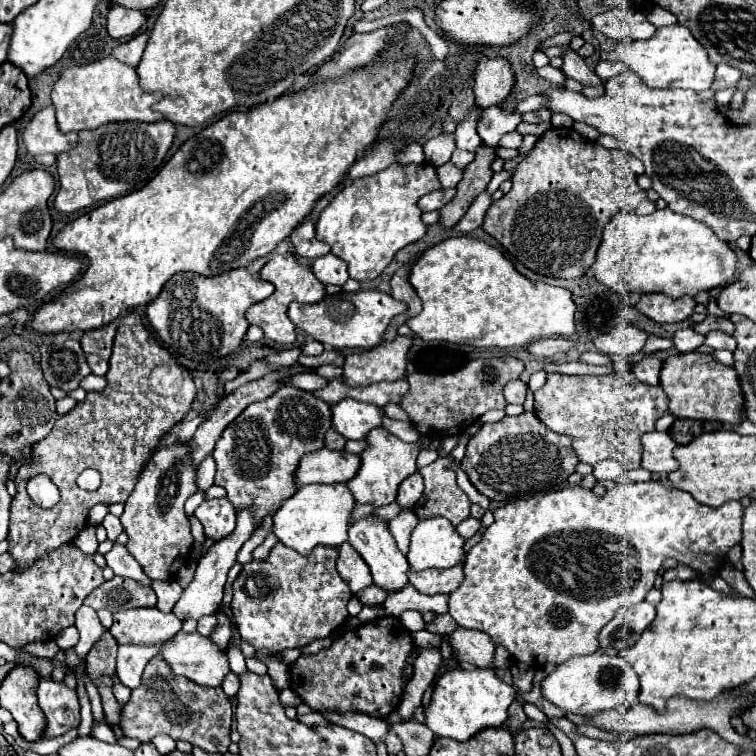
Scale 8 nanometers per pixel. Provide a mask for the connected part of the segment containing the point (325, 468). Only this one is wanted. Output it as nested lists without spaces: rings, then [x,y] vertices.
[[[319,449],[303,455],[295,471],[295,485],[303,487],[311,483],[323,483],[323,485],[347,483],[351,475],[357,473],[357,469],[359,469],[359,455],[347,451]]]

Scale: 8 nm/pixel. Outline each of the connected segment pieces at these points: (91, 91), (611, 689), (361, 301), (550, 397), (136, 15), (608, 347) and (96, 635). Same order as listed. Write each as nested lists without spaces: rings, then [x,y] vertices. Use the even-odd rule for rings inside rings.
[[[105,57],[101,61],[77,65],[63,71],[51,91],[51,101],[57,111],[57,125],[63,133],[97,129],[103,123],[115,121],[161,121],[163,115],[153,111],[153,103],[157,103],[159,99],[159,93],[141,91],[135,69],[119,63],[113,57]]]
[[[601,651],[587,657],[573,657],[547,675],[541,683],[543,697],[557,705],[563,713],[597,715],[599,711],[609,711],[615,707],[631,707],[639,697],[639,679],[633,667],[621,657],[611,657]]]
[[[357,291],[357,293],[337,293],[327,295],[315,305],[291,303],[289,319],[303,329],[313,339],[321,341],[325,347],[333,349],[373,349],[383,341],[389,321],[407,311],[407,305],[393,299],[383,291]]]
[[[631,371],[603,377],[549,373],[547,383],[535,391],[535,415],[551,431],[571,435],[579,461],[587,465],[615,459],[625,467],[639,467],[641,435],[655,429],[655,421],[667,407],[669,399],[663,389],[643,385]]]
[[[113,5],[107,15],[107,31],[113,39],[127,39],[135,35],[145,25],[145,21],[147,21],[145,13]]]
[[[617,325],[613,331],[605,333],[605,335],[599,335],[593,343],[595,347],[605,353],[605,355],[635,355],[643,349],[647,341],[647,333],[633,327],[633,325]]]
[[[81,607],[77,613],[75,613],[75,627],[79,629],[79,635],[81,635],[81,639],[79,639],[79,643],[73,647],[73,651],[81,657],[81,659],[85,659],[87,657],[87,653],[91,651],[91,647],[107,633],[107,629],[101,625],[101,621],[99,621],[99,617],[97,617],[97,611],[95,609],[91,609],[91,607]]]

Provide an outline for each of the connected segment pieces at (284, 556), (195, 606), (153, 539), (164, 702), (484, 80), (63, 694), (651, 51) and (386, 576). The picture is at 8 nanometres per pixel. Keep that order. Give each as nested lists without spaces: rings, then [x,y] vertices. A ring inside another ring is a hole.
[[[277,543],[267,561],[251,561],[233,581],[231,611],[237,629],[257,651],[285,651],[305,647],[315,639],[323,639],[337,631],[349,617],[347,601],[351,589],[335,569],[337,549],[315,547],[309,557],[301,557],[289,547]]]
[[[251,507],[241,509],[241,511],[239,511],[239,525],[237,525],[237,529],[235,529],[229,537],[225,537],[225,539],[217,541],[213,547],[209,547],[209,551],[199,559],[197,571],[195,571],[195,579],[193,579],[191,585],[183,591],[181,599],[177,601],[177,605],[175,605],[175,609],[173,609],[173,613],[175,613],[179,619],[185,619],[185,617],[199,619],[199,617],[203,617],[203,615],[209,615],[209,613],[215,613],[215,611],[217,611],[217,607],[219,607],[219,603],[221,603],[221,599],[223,599],[223,587],[225,587],[225,581],[227,581],[227,571],[233,567],[233,563],[235,563],[235,559],[237,559],[239,547],[243,547],[243,543],[253,535],[255,527],[257,527],[257,525],[255,525],[255,513],[251,511]]]
[[[171,443],[157,447],[141,469],[135,489],[125,501],[121,523],[129,535],[127,551],[137,559],[153,581],[169,581],[187,561],[193,543],[191,523],[183,511],[185,499],[197,491],[197,467],[187,467],[187,443]]]
[[[153,657],[147,663],[141,685],[131,691],[121,717],[123,733],[139,739],[141,743],[151,743],[155,735],[165,733],[175,741],[187,741],[207,753],[227,753],[227,747],[231,745],[231,721],[233,709],[223,689],[203,687],[199,683],[191,683],[189,679],[177,677],[161,657]]]
[[[481,59],[475,71],[475,107],[487,109],[505,101],[509,91],[515,85],[513,69],[507,59]]]
[[[41,677],[37,697],[39,707],[47,717],[47,727],[41,739],[59,737],[79,725],[81,717],[77,693],[73,689],[67,689],[65,683],[55,683],[51,677]]]
[[[683,25],[661,27],[649,39],[621,43],[615,49],[615,59],[623,61],[651,89],[679,87],[679,89],[703,91],[711,87],[711,81],[715,75],[715,65],[707,59],[707,51],[703,49],[699,41],[693,39],[691,31]]]
[[[365,515],[361,519],[355,519],[349,527],[349,543],[353,549],[363,557],[363,561],[369,565],[375,585],[397,591],[407,583],[407,559],[405,555],[395,547],[395,539],[391,539],[391,531],[387,531],[387,521],[379,519],[377,515]]]

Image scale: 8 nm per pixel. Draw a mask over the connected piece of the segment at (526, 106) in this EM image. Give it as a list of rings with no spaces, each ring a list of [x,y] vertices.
[[[531,95],[531,97],[523,99],[523,101],[519,101],[519,103],[517,103],[517,107],[515,107],[515,111],[527,113],[527,111],[543,109],[543,107],[547,107],[547,101],[549,101],[549,99],[547,99],[545,95]]]

